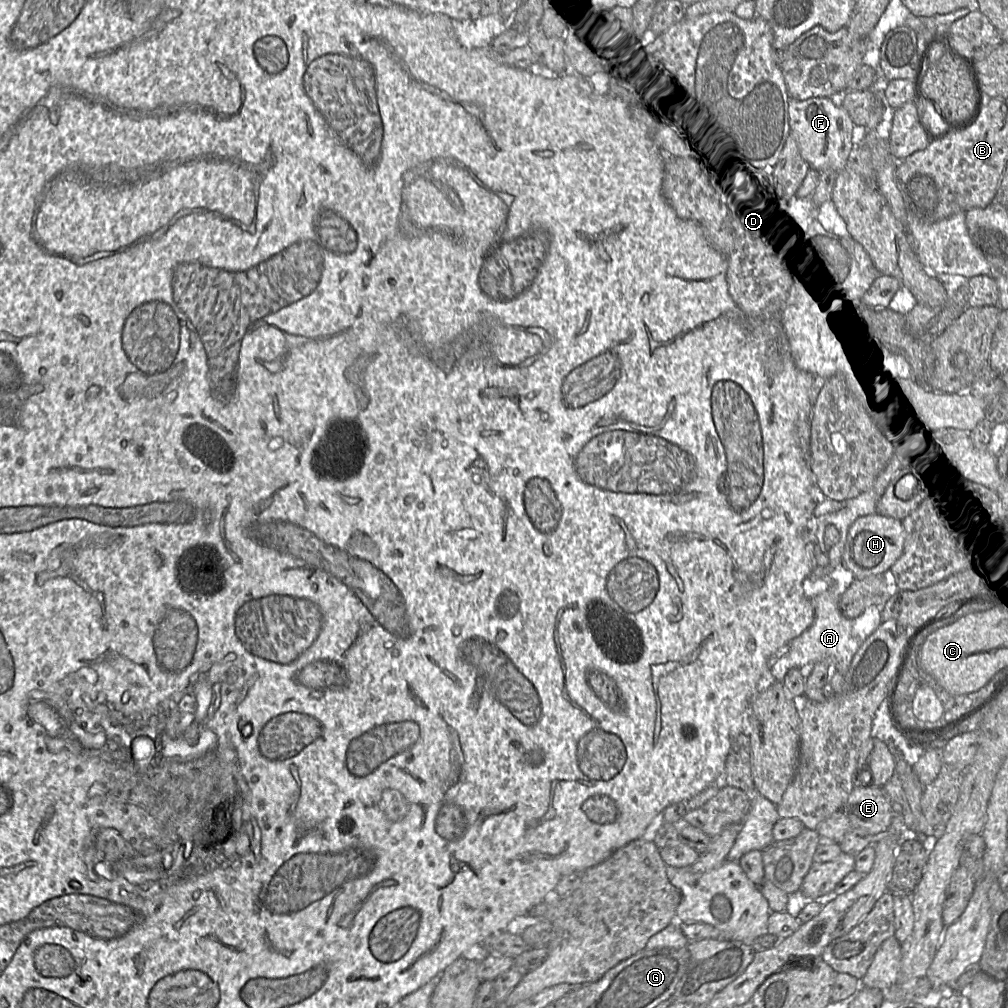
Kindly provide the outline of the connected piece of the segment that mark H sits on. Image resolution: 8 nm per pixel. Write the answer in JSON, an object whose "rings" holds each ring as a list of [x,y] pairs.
{"rings":[[[878,513],[859,517],[849,528],[842,553],[842,564],[854,574],[855,579],[889,571],[903,553],[905,536],[902,522],[898,519]]]}

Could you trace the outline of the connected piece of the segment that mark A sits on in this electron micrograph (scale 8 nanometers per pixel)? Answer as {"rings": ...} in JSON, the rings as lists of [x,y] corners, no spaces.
{"rings":[[[828,590],[810,598],[814,608],[812,624],[798,637],[787,645],[771,659],[771,672],[778,682],[783,682],[786,673],[792,668],[800,668],[808,662],[832,662],[841,675],[845,676],[852,659],[863,642],[859,642],[852,635],[852,620],[846,618],[840,611],[839,596],[835,591]]]}

